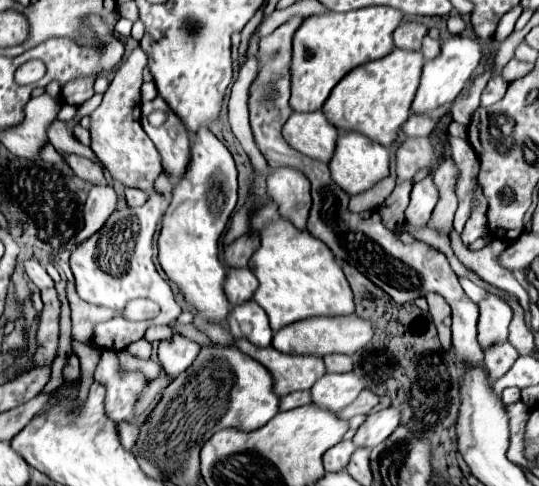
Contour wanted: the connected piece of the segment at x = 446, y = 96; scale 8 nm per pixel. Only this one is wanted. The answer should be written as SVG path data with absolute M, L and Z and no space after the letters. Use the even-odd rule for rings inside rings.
M453 35L449 41L443 41L441 53L423 65L421 85L419 85L415 101L413 101L413 111L415 113L429 113L443 103L453 101L461 93L461 89L467 85L467 81L471 79L481 57L483 57L481 45L479 45L479 41L475 41L471 37Z

